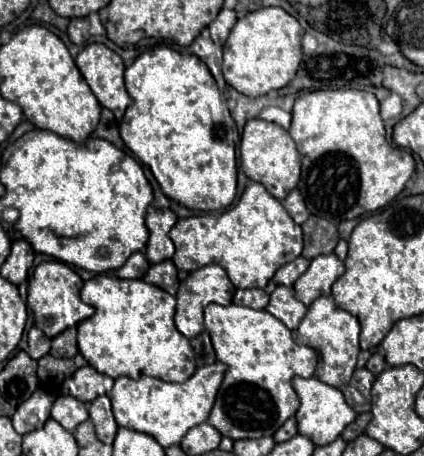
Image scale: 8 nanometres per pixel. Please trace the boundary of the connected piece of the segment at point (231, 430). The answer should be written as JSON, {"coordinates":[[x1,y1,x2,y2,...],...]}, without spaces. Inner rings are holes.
{"coordinates":[[208,304,204,308,204,326,218,360,228,366,208,422,232,440,274,436,296,414,300,402,292,388,292,378,314,374,318,364,316,352,308,346,298,346,292,332,266,310,252,310,238,304]]}

